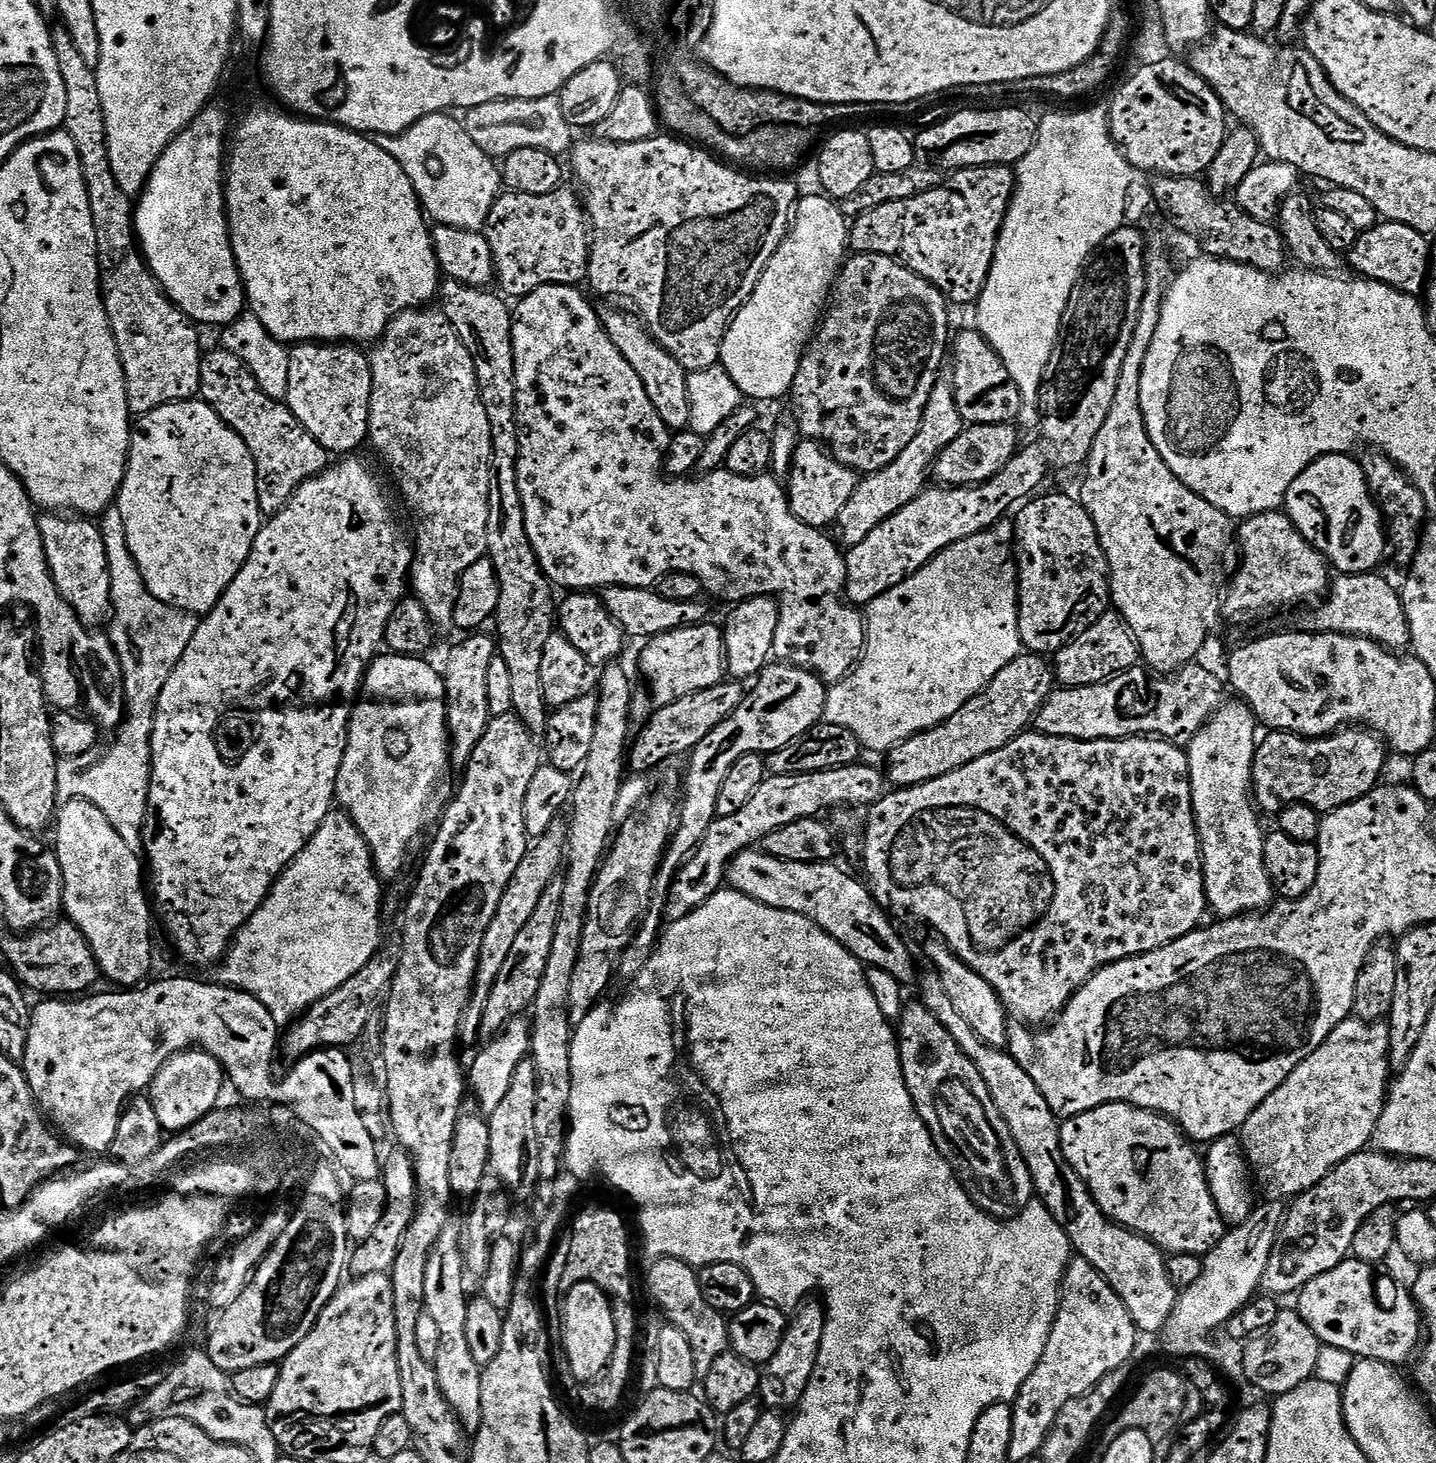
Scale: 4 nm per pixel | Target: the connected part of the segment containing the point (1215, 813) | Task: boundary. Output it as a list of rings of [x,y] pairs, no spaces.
[[[1239,698],[1221,703],[1220,709],[1209,718],[1199,734],[1187,741],[1188,777],[1192,787],[1192,809],[1200,835],[1200,853],[1204,863],[1204,893],[1208,908],[1217,917],[1231,918],[1256,914],[1267,909],[1274,900],[1274,889],[1264,866],[1265,829],[1260,829],[1261,813],[1252,794],[1252,763],[1258,743],[1258,721],[1252,709]]]

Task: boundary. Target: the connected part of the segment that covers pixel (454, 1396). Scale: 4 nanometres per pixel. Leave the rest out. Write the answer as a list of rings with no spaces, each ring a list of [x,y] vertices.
[[[451,1231],[441,1234],[430,1254],[430,1262],[426,1262],[424,1310],[430,1314],[430,1318],[434,1318],[434,1323],[442,1334],[442,1346],[438,1349],[438,1358],[434,1362],[438,1386],[442,1386],[442,1394],[446,1402],[450,1402],[450,1410],[458,1418],[460,1427],[465,1433],[475,1434],[482,1422],[482,1369],[478,1362],[474,1362],[470,1355],[470,1345],[466,1342],[466,1310],[470,1298],[466,1290],[462,1290],[462,1240],[459,1235],[452,1235]]]

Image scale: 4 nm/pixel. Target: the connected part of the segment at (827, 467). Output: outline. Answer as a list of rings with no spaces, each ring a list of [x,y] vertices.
[[[801,439],[794,450],[792,467],[786,477],[788,505],[798,519],[806,526],[821,530],[835,525],[842,506],[850,502],[858,483],[857,473],[842,466],[816,440]]]

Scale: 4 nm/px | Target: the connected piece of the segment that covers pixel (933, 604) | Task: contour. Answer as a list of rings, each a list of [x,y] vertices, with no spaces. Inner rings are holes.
[[[1005,518],[990,530],[982,530],[982,534],[974,534],[974,538],[962,538],[962,542],[954,542],[954,546],[942,550],[930,563],[922,566],[922,570],[918,570],[913,576],[906,578],[906,582],[898,582],[898,586],[894,586],[894,590],[886,590],[886,594],[874,598],[874,602],[867,605],[864,652],[860,655],[860,660],[852,669],[852,673],[828,688],[823,723],[846,726],[846,730],[850,730],[850,734],[854,734],[854,738],[858,738],[861,749],[868,751],[869,748],[872,752],[887,754],[894,745],[902,743],[906,738],[946,722],[946,718],[950,718],[950,714],[958,714],[958,710],[962,710],[962,706],[966,706],[966,702],[970,702],[970,698],[977,696],[992,681],[994,674],[998,674],[998,670],[1002,670],[1007,664],[1014,662],[1016,656],[1021,655],[1022,645],[1018,630],[1016,594],[1014,524],[1011,519]]]

